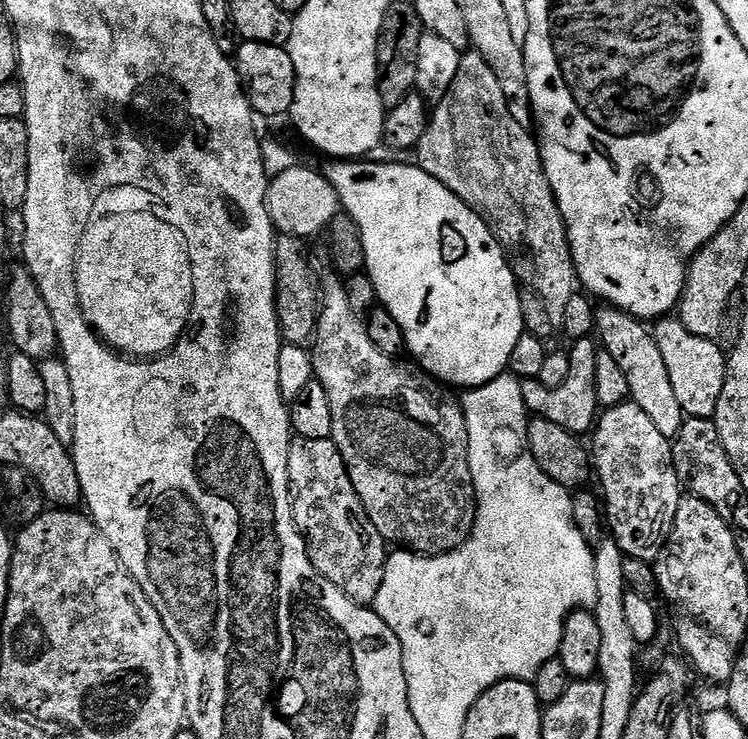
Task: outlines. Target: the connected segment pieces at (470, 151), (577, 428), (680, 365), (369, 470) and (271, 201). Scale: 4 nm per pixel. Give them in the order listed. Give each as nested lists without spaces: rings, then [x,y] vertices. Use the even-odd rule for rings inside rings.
[[[469,50],[461,55],[456,81],[431,109],[426,130],[415,148],[418,152],[418,167],[438,178],[446,190],[462,198],[468,209],[483,218],[496,241],[504,247],[508,265],[512,267],[517,281],[545,303],[551,327],[562,329],[562,314],[570,298],[578,295],[576,267],[568,245],[568,231],[558,210],[554,190],[546,178],[537,137],[529,129],[514,122],[514,114],[510,114],[510,106],[506,106],[506,98],[498,87],[498,77],[494,70],[490,70],[490,62],[486,62],[482,54]]]
[[[595,339],[575,341],[571,345],[568,357],[570,358],[570,371],[566,373],[566,382],[562,386],[542,386],[539,378],[534,380],[520,380],[522,398],[533,417],[541,416],[546,422],[555,422],[562,426],[562,430],[570,430],[577,434],[588,434],[593,431],[601,411],[598,394],[594,390],[594,366],[598,344]]]
[[[674,316],[661,317],[653,327],[653,336],[684,414],[689,419],[694,417],[713,419],[725,385],[728,369],[727,353],[721,350],[717,341],[690,334]]]
[[[328,270],[326,274],[323,273],[322,276],[320,317],[316,323],[316,335],[310,348],[310,355],[315,379],[320,381],[321,386],[326,390],[327,396],[330,397],[330,414],[332,415],[332,434],[330,438],[336,443],[338,450],[342,454],[342,458],[346,462],[346,470],[350,474],[350,482],[354,482],[354,490],[358,494],[370,522],[374,522],[378,534],[382,534],[382,538],[389,545],[396,544],[392,546],[418,552],[422,556],[441,556],[444,552],[449,552],[458,546],[462,546],[462,542],[466,542],[466,538],[472,533],[472,527],[474,526],[476,491],[470,474],[468,431],[466,430],[466,418],[464,417],[461,401],[457,397],[455,400],[451,396],[453,393],[441,387],[427,372],[413,366],[411,363],[408,363],[409,365],[403,364],[405,362],[403,359],[382,354],[382,350],[378,350],[378,346],[374,346],[374,342],[370,342],[365,321],[356,316],[354,310],[350,310],[350,302],[346,298],[346,290],[344,289],[344,280],[332,270]]]
[[[297,166],[269,179],[268,193],[264,195],[266,210],[270,214],[272,224],[282,236],[296,236],[307,241],[308,236],[316,236],[327,229],[329,222],[342,211],[340,199],[330,186],[327,175],[323,171],[315,172],[312,168]]]

